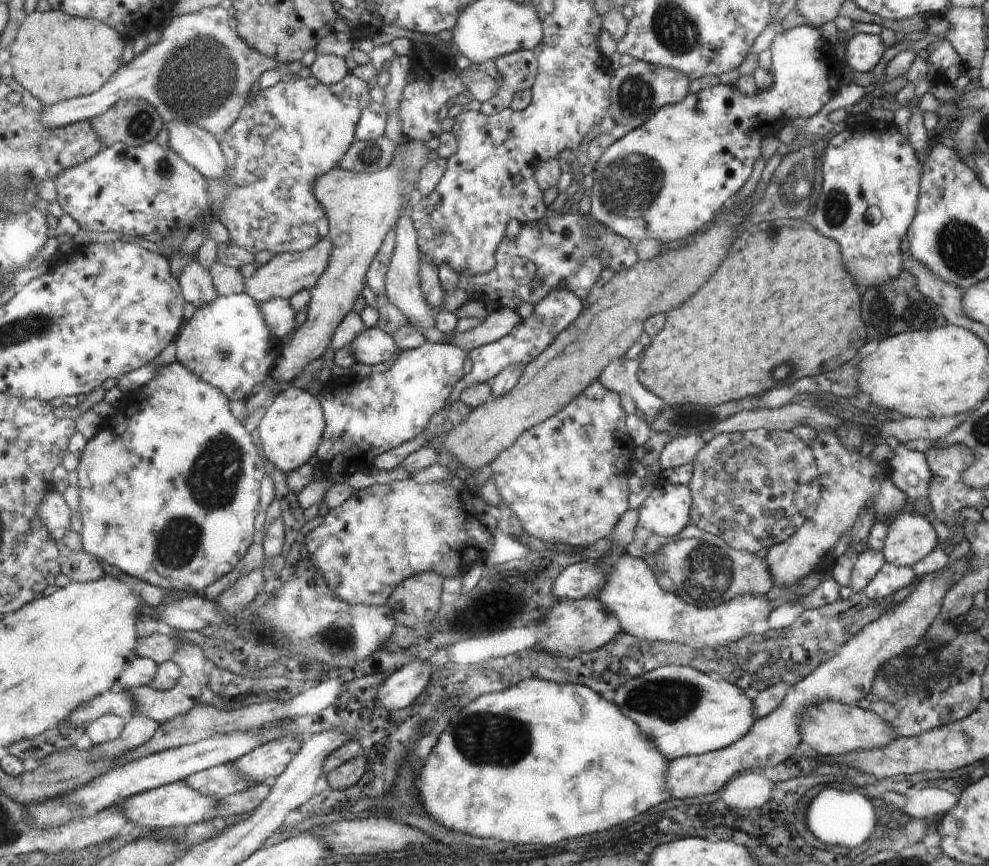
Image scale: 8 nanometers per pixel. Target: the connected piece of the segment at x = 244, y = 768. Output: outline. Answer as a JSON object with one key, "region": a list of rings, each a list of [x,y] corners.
{"region":[[[292,735],[264,741],[235,763],[241,768],[242,774],[255,784],[272,785],[275,778],[282,774],[292,757],[300,750],[301,743],[301,739]]]}

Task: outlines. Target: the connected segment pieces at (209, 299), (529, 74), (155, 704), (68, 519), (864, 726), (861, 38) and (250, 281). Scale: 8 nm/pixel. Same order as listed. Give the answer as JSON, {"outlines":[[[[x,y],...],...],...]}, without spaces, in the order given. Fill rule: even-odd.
{"outlines":[[[[197,259],[185,266],[179,279],[185,288],[187,302],[192,302],[198,308],[212,304],[221,295],[211,269],[205,269]]],[[[528,49],[517,50],[504,57],[497,58],[495,64],[498,74],[504,79],[504,85],[499,88],[496,96],[481,103],[480,111],[485,115],[495,115],[501,110],[510,108],[514,94],[516,94],[516,92],[530,89],[534,84],[537,75],[537,58],[535,52],[529,51]]],[[[181,640],[181,648],[173,658],[183,670],[180,682],[173,688],[167,691],[158,690],[154,685],[142,685],[132,687],[130,692],[137,704],[138,714],[146,715],[151,719],[157,720],[160,724],[173,721],[176,717],[181,717],[183,714],[188,714],[195,706],[202,704],[202,694],[204,688],[210,687],[210,674],[206,674],[206,654],[204,650],[193,644],[190,641]]],[[[55,488],[50,490],[40,510],[40,516],[53,534],[53,538],[62,542],[70,532],[74,518],[74,510],[66,503],[64,495]]],[[[830,699],[818,701],[817,705],[810,705],[805,710],[800,734],[802,742],[824,756],[841,756],[857,750],[882,748],[884,745],[892,744],[897,738],[896,731],[874,711],[867,711],[860,706],[851,707]]],[[[856,33],[849,39],[845,55],[850,68],[859,73],[870,74],[884,54],[884,44],[878,35]]],[[[322,239],[308,250],[274,255],[269,262],[257,268],[249,277],[245,277],[244,292],[261,304],[272,299],[290,299],[300,290],[311,290],[328,266],[332,247],[329,239]]]]}

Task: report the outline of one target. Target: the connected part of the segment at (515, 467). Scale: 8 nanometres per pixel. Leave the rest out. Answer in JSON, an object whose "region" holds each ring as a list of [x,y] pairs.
{"region":[[[599,380],[592,382],[588,389],[580,396],[570,401],[560,412],[554,414],[553,417],[548,418],[543,423],[534,425],[532,428],[525,430],[520,438],[512,446],[509,446],[492,465],[492,481],[496,483],[498,492],[503,498],[502,507],[505,508],[507,514],[514,514],[520,520],[522,528],[530,536],[550,542],[550,544],[568,544],[568,546],[589,547],[597,540],[611,536],[616,523],[626,510],[628,510],[628,474],[632,472],[632,462],[630,462],[630,449],[634,452],[638,446],[632,440],[629,432],[624,428],[624,418],[628,415],[624,414],[622,408],[622,398],[615,391],[607,390]]]}

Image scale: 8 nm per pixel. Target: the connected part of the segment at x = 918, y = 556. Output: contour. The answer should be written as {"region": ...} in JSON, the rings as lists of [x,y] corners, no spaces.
{"region":[[[916,512],[899,513],[892,522],[888,522],[889,529],[882,548],[886,562],[899,567],[913,567],[925,556],[928,556],[938,544],[936,528],[925,516]]]}

